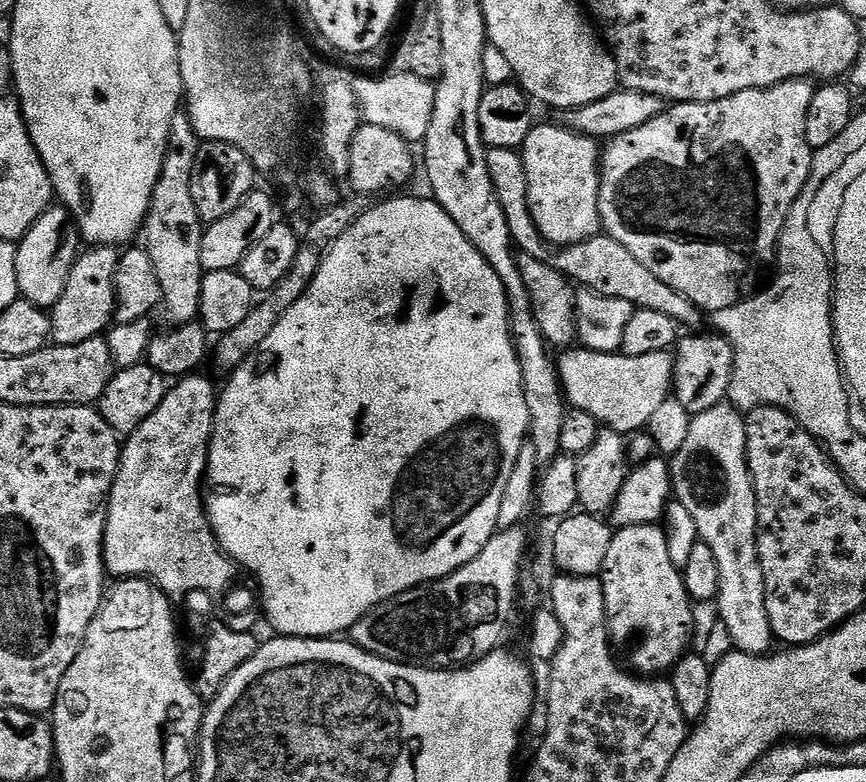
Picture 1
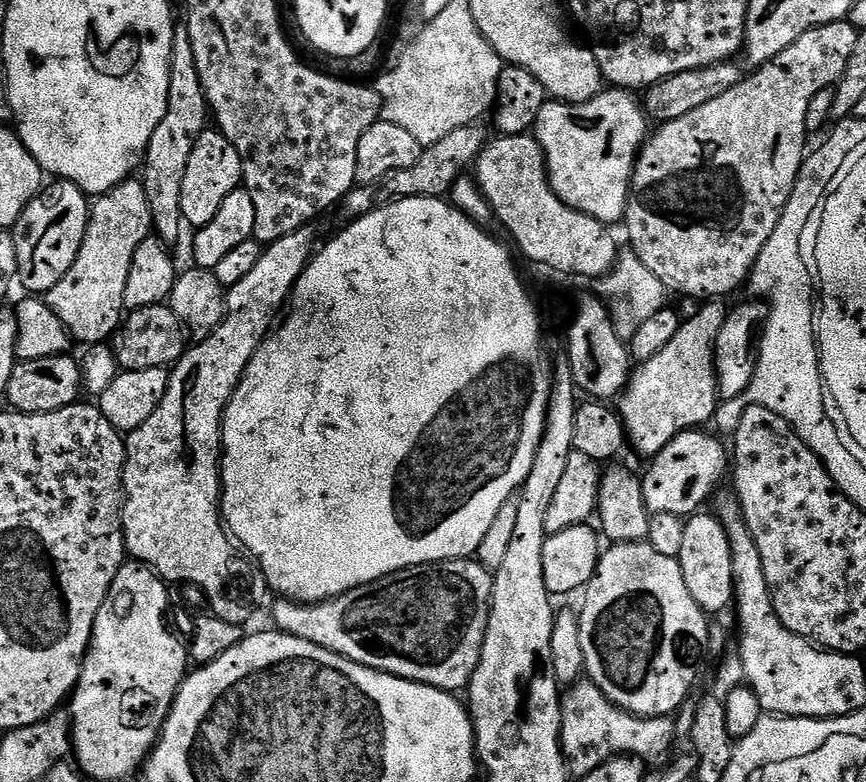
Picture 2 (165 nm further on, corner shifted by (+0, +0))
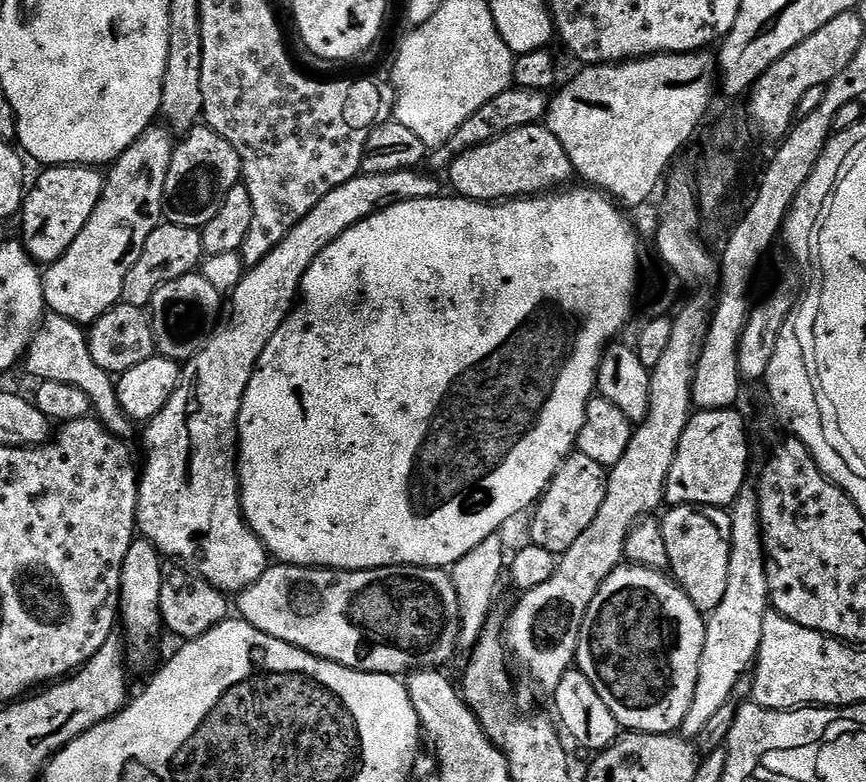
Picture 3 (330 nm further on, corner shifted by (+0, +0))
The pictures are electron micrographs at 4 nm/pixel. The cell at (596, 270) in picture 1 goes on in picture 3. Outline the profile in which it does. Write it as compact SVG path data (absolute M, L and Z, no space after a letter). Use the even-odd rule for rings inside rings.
M543 123L510 130L489 144L458 154L446 169L457 197L465 200L499 202L539 196L559 189L573 179L572 163L558 138Z

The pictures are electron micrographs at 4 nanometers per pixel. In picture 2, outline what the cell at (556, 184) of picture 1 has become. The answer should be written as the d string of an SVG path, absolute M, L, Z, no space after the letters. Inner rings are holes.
M612 86L600 91L594 98L577 104L549 99L542 110L538 110L534 129L536 140L542 146L548 163L548 181L552 183L554 194L558 194L566 206L582 214L590 214L590 218L609 226L619 225L623 221L636 158L650 135L650 121L644 114L641 101L632 96L635 95L631 91Z

